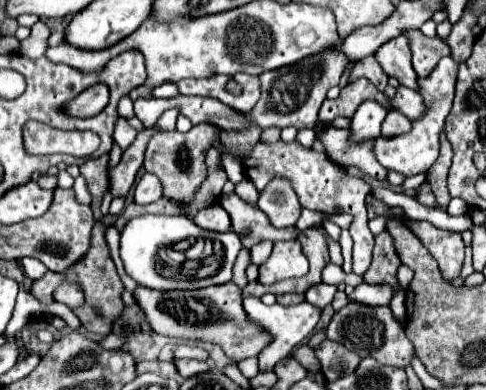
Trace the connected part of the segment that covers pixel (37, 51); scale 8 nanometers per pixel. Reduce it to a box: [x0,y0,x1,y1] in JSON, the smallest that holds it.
[20,22,50,58]

